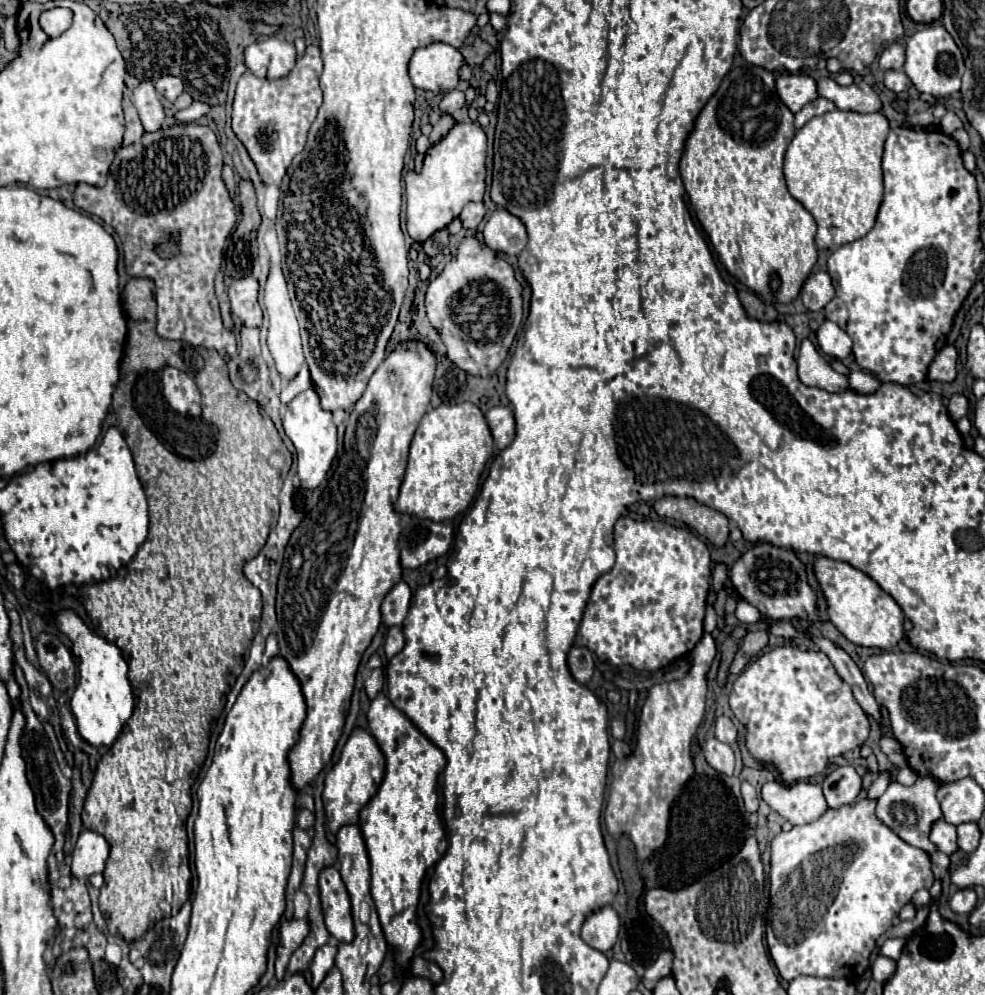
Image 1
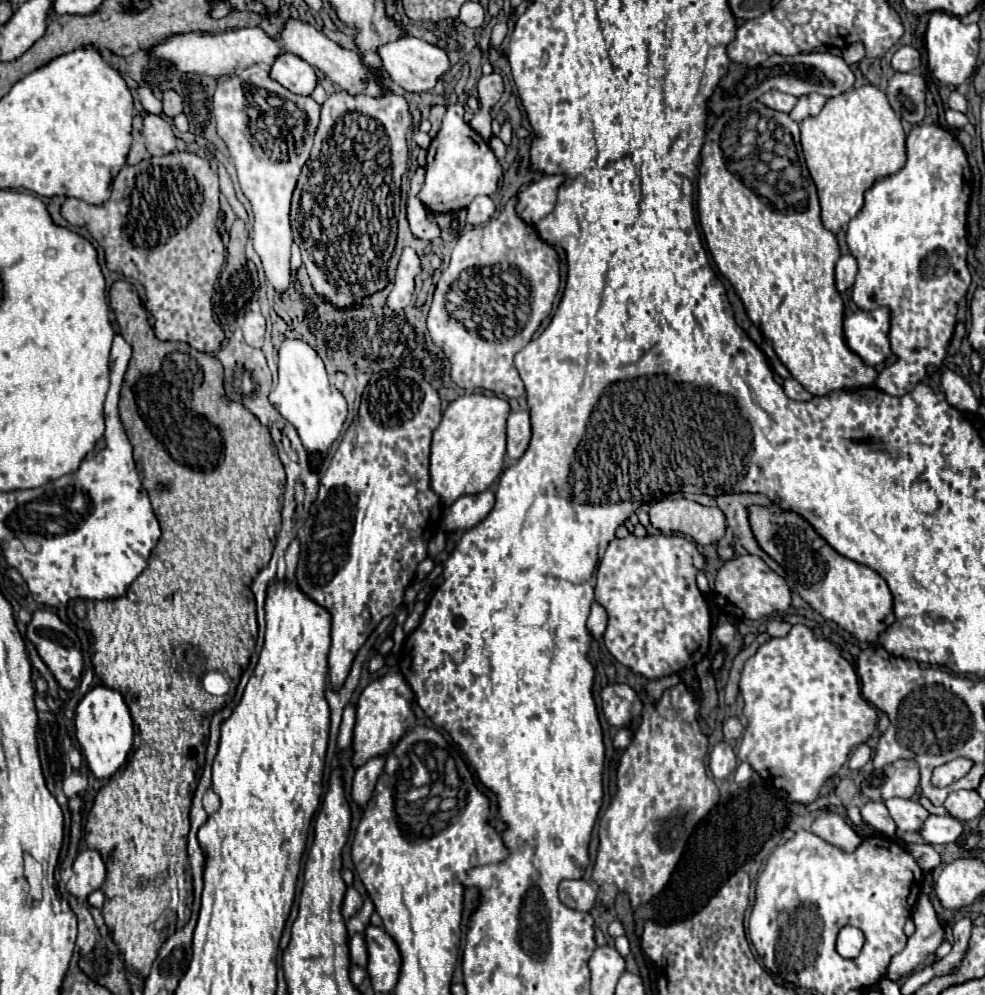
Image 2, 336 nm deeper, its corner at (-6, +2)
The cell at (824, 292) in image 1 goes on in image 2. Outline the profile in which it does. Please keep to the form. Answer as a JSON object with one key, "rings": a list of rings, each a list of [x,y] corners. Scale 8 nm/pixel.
{"rings":[[[842,255],[836,263],[836,289],[842,293],[854,285],[856,277],[856,259],[852,255]]]}

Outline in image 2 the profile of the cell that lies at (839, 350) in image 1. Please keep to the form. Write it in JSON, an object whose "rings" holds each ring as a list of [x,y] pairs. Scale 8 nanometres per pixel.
{"rings":[[[856,311],[844,321],[844,339],[846,345],[866,363],[880,365],[890,355],[888,343],[888,325],[890,311]]]}

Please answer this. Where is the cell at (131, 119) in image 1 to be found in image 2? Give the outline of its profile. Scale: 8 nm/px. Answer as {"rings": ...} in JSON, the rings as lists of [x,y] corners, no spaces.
{"rings":[[[138,113],[134,117],[134,143],[132,143],[132,149],[128,155],[128,163],[136,165],[138,161],[142,161],[146,157],[148,157],[148,151],[144,147],[144,139],[142,139],[142,113]]]}

